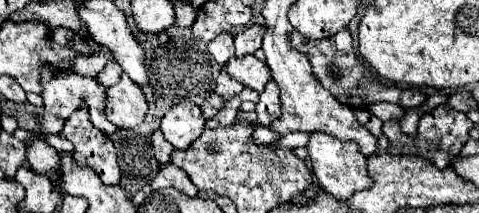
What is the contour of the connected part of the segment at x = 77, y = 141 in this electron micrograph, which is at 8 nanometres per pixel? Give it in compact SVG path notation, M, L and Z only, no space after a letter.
M80 105L66 119L58 135L74 145L76 161L80 161L80 165L92 167L100 175L102 183L118 185L120 167L118 167L116 149L110 137L92 125L90 111L84 105Z

